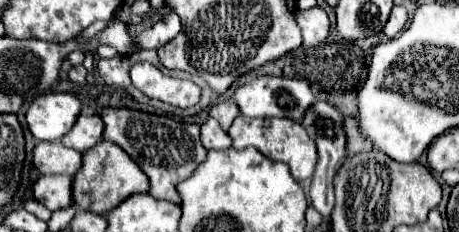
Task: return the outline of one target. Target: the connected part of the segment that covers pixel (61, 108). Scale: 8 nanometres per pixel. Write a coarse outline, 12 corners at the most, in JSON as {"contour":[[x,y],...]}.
{"contour":[[72,93],[32,101],[26,121],[38,141],[58,141],[82,103]]}

